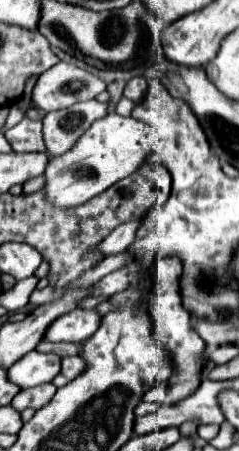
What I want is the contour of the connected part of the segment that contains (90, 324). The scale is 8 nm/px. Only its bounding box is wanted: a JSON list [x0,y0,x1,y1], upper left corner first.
[45,308,101,342]

